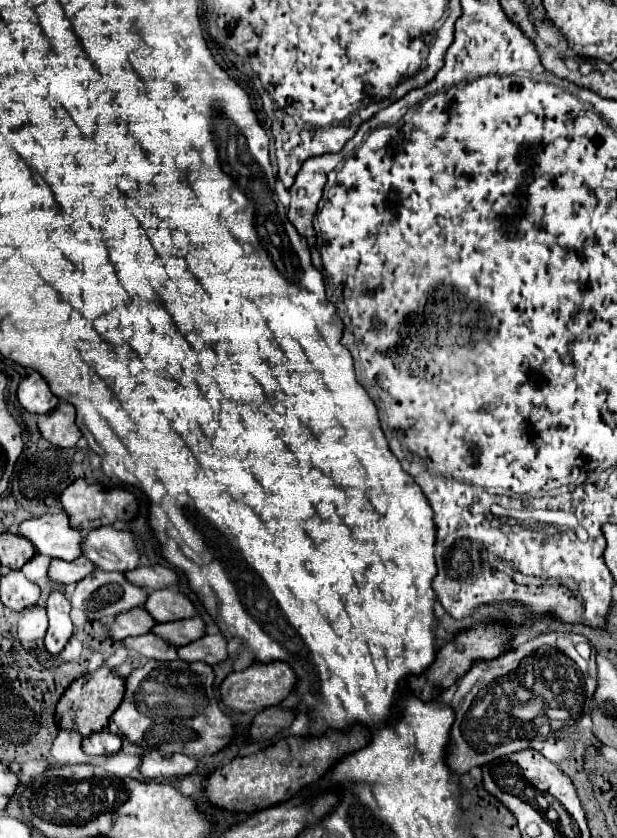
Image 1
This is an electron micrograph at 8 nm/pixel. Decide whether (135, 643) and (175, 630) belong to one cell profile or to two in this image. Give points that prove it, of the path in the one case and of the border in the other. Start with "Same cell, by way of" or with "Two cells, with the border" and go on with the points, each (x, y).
Two cells, with the border (152, 632), (159, 634), (163, 639), (169, 640), (169, 643), (176, 644), (178, 648)

